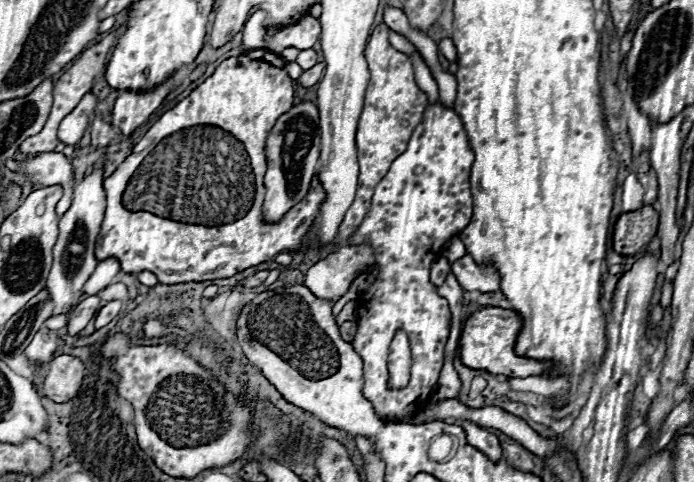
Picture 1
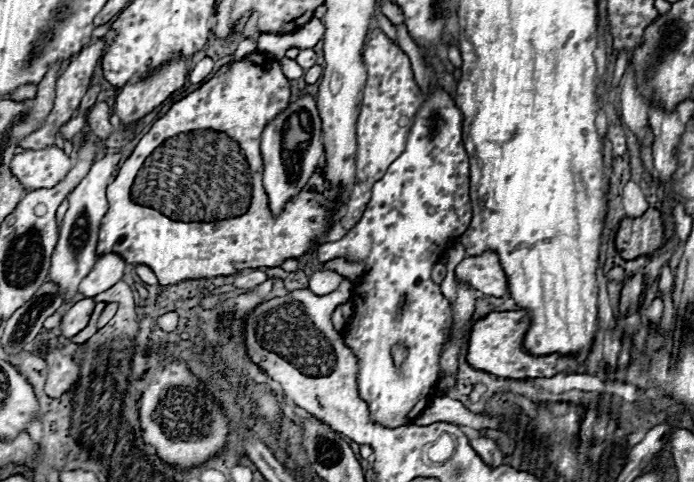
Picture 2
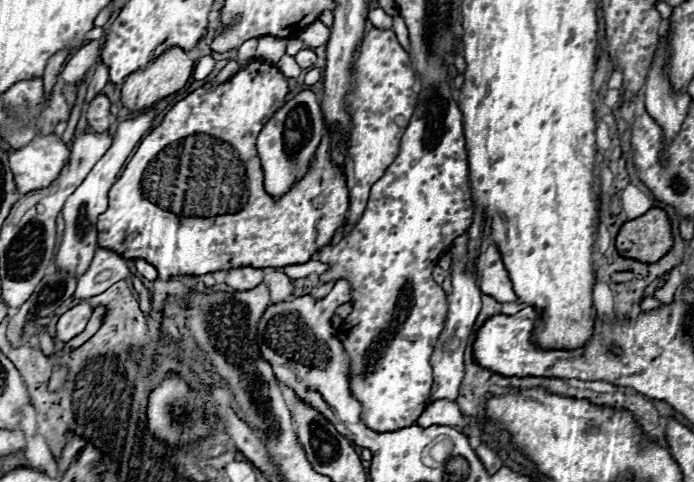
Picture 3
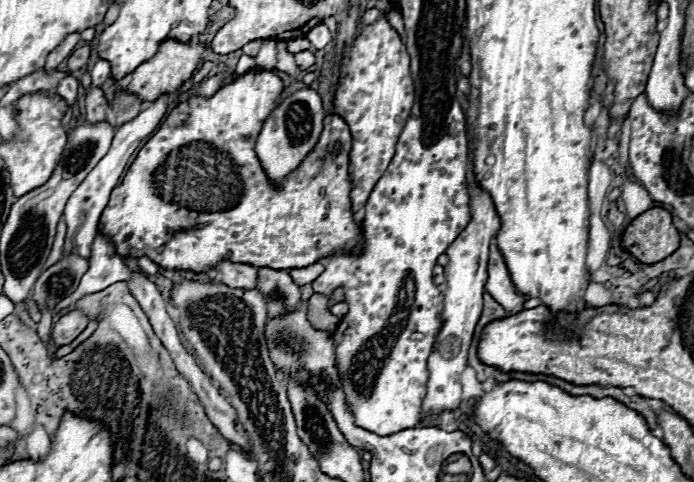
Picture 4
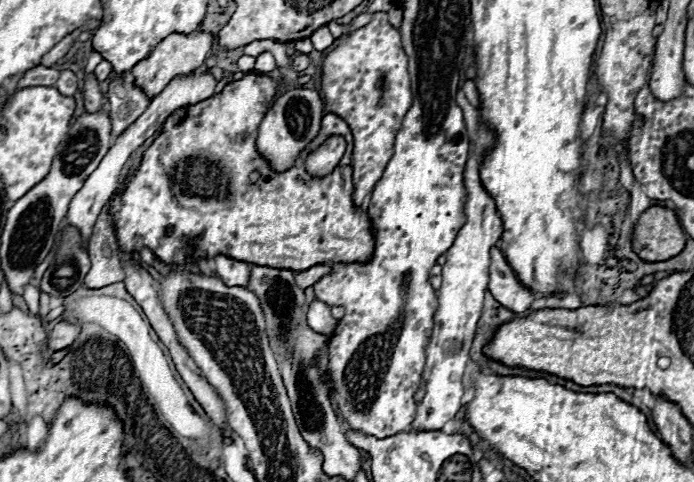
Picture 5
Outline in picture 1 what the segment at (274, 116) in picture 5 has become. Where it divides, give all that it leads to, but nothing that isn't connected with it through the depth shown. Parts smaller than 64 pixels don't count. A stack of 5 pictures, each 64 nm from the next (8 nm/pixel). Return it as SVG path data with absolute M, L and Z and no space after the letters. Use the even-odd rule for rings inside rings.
M300 102L278 118L266 140L266 156L268 172L264 176L266 198L262 206L262 218L264 222L278 222L308 194L316 170L316 160L320 156L318 108L312 102Z

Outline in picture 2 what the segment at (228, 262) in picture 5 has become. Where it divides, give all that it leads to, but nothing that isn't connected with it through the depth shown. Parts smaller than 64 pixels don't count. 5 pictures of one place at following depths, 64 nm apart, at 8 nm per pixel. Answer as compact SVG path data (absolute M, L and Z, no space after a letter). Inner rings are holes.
M254 270L254 272L248 272L248 274L238 274L234 286L236 288L244 288L244 290L250 290L250 288L256 288L258 284L262 284L268 276L260 270Z

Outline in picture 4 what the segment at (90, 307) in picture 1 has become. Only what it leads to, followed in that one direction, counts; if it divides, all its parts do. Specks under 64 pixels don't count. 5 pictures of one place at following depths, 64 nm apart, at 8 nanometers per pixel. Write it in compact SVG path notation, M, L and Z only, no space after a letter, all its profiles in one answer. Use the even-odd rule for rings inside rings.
M72 310L64 314L54 326L52 326L52 342L56 346L70 344L88 324L88 316L82 310Z

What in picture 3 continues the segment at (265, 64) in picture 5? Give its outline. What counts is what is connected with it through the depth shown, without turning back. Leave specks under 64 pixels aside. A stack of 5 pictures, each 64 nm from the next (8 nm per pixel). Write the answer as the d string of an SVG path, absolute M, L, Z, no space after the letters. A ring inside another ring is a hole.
M260 36L260 44L256 50L256 58L268 60L270 64L276 64L284 52L286 52L288 38L276 38L276 36Z

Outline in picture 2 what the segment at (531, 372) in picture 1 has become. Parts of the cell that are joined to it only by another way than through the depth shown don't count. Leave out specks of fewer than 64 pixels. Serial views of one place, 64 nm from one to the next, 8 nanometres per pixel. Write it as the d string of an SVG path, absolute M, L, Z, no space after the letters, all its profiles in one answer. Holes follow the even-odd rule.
M516 310L516 312L490 312L484 318L476 320L470 326L470 336L468 336L468 352L466 352L466 362L472 364L472 368L480 368L484 372L492 372L502 378L514 378L514 380L526 380L526 378L550 378L556 372L576 372L580 362L574 356L532 356L522 350L522 340L528 330L530 316L526 310Z

